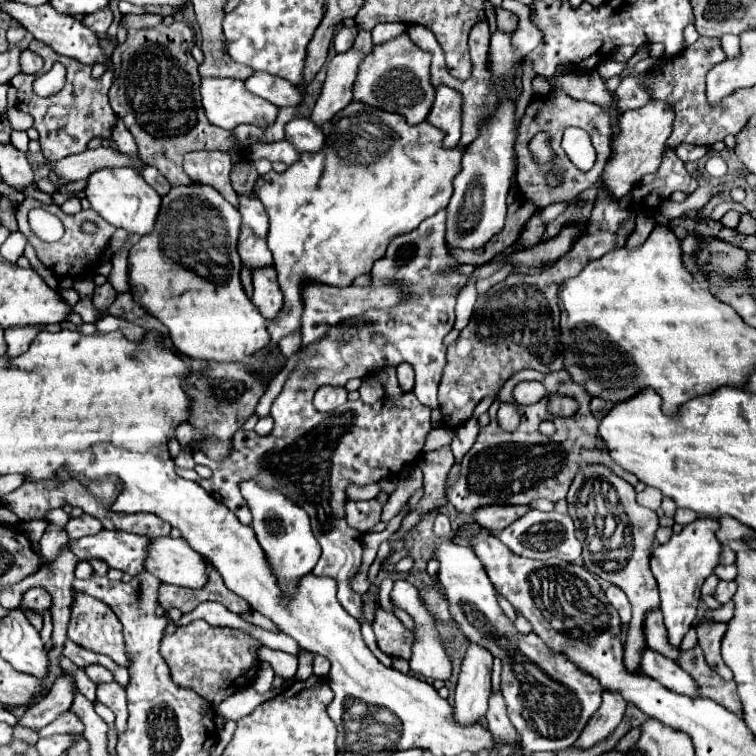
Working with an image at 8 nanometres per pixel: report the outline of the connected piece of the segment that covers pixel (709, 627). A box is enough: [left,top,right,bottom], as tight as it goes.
[695,617,733,679]

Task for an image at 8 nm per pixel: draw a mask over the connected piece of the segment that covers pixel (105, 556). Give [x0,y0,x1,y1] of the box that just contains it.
[71,529,149,577]

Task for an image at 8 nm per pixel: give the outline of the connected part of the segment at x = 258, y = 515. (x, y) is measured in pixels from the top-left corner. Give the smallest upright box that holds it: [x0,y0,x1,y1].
[241,481,321,597]

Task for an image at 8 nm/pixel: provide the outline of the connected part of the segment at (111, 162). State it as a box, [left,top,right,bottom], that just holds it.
[51,147,133,181]

